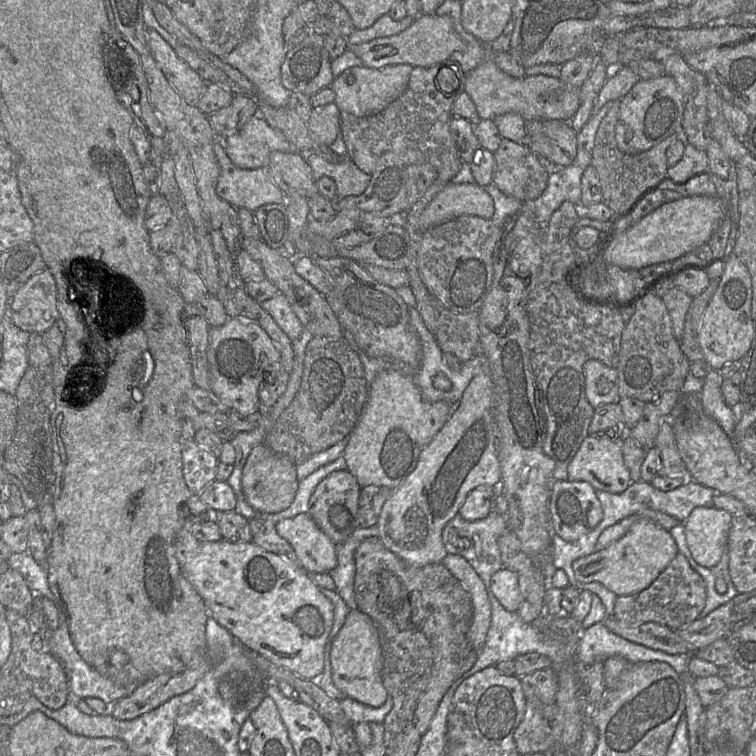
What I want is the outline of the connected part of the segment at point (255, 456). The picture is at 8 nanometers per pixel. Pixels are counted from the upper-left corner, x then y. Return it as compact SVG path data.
M265 444L255 446L242 470L241 487L246 502L256 511L266 514L279 513L293 502L299 481L293 462L272 451Z

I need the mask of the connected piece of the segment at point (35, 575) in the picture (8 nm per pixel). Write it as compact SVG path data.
M29 552L15 555L11 567L16 568L26 581L32 600L35 595L47 597L55 601L55 597L49 589L47 580L46 564L37 563Z

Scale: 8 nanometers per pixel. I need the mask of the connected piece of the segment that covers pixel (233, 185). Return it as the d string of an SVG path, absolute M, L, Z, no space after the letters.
M221 140L213 143L213 152L220 167L216 192L221 199L237 209L245 208L252 212L266 204L284 204L287 201L287 197L272 180L267 167L242 169L235 166L227 156Z

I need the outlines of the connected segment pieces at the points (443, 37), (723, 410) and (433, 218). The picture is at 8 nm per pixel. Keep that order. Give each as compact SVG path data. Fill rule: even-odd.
M420 14L407 29L397 35L373 39L349 49L355 53L364 66L381 68L396 64L429 67L448 59L453 52L462 51L465 48L466 43L453 28L449 17Z
M711 370L704 377L704 384L699 393L705 413L713 418L721 428L732 437L739 418L739 410L726 404L721 385L724 375L716 370Z
M448 183L427 205L419 218L422 232L462 215L491 219L494 203L476 183Z

